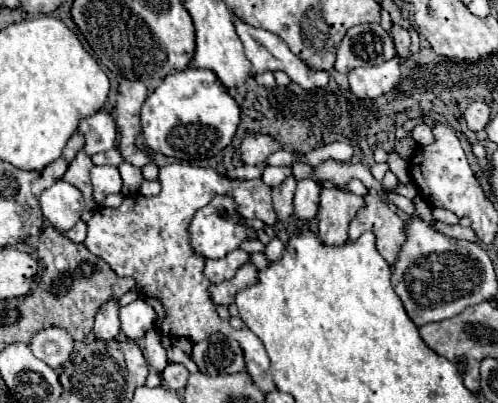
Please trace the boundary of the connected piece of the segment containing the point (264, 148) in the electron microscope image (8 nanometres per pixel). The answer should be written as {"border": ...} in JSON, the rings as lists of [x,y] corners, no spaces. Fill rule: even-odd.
{"border":[[[245,136],[245,140],[241,142],[241,160],[255,164],[255,166],[265,166],[265,158],[279,150],[277,142],[271,136]]]}

